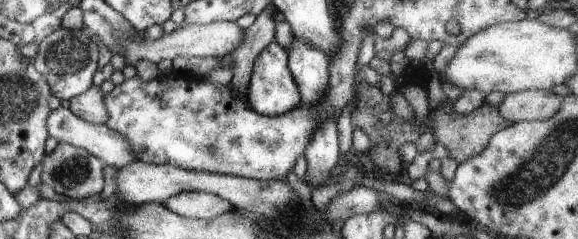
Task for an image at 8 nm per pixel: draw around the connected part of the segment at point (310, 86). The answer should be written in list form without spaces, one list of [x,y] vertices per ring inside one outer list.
[[[294,38],[288,53],[288,68],[298,85],[301,104],[315,107],[327,93],[329,58],[308,41]]]

